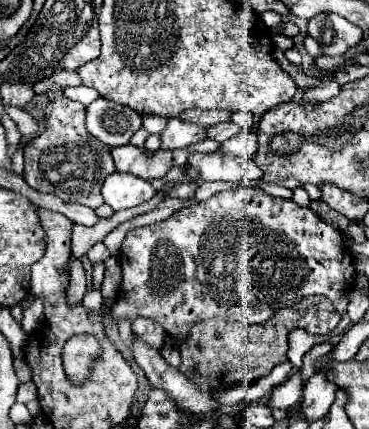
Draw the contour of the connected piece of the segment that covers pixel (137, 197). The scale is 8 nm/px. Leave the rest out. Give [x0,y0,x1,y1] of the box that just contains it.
[102,171,156,211]

